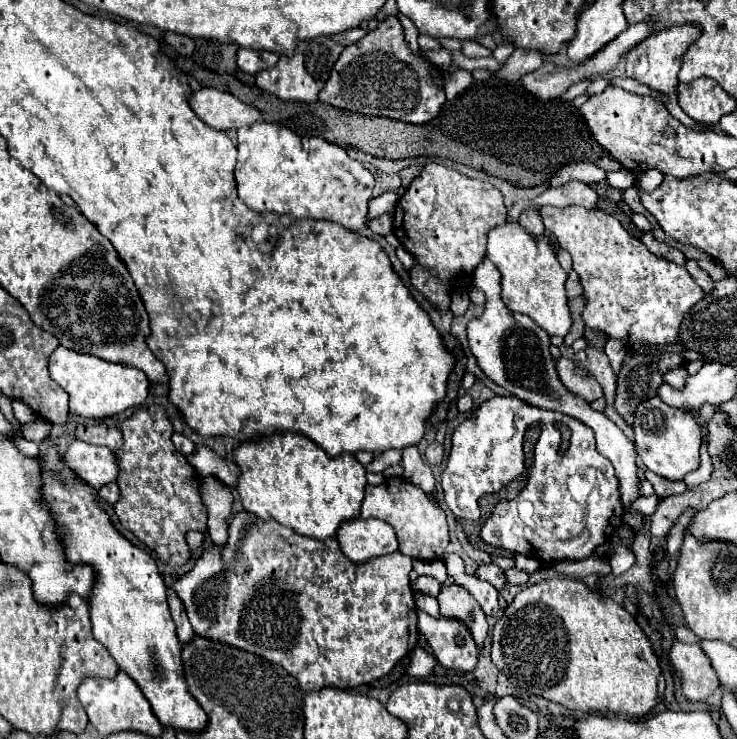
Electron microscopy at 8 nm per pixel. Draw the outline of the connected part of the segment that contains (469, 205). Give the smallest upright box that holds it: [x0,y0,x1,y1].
[396,163,506,311]

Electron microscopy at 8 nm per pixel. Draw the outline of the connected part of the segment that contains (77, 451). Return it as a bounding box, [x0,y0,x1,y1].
[64,439,120,489]

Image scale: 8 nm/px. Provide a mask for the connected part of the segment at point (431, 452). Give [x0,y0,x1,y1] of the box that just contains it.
[426,443,444,465]

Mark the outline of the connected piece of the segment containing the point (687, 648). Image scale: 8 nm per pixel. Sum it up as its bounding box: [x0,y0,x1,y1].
[668,641,718,701]

